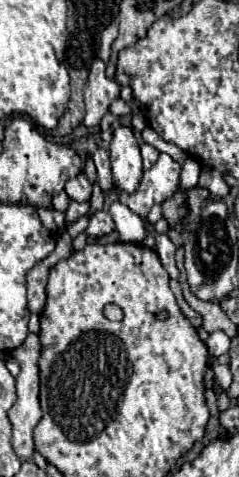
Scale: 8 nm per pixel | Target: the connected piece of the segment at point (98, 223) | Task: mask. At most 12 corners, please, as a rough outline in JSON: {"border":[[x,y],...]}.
{"border":[[107,212],[89,218],[87,234],[105,236],[115,230]]}

